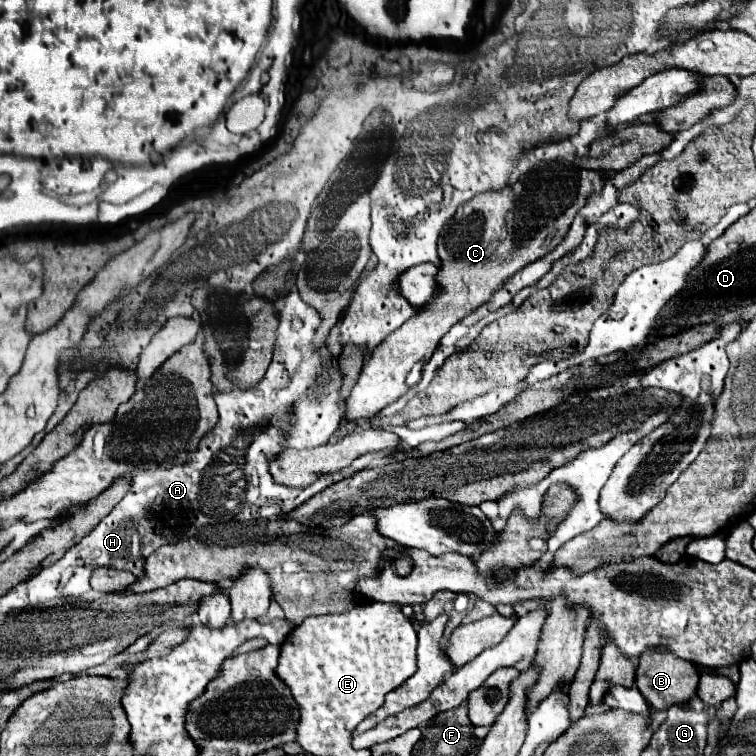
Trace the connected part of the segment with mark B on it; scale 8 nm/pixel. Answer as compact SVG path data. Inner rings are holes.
M648 650L640 656L640 666L636 670L636 686L654 710L668 710L674 704L688 704L698 692L698 680L700 672L696 666L678 656L670 656L668 650Z

